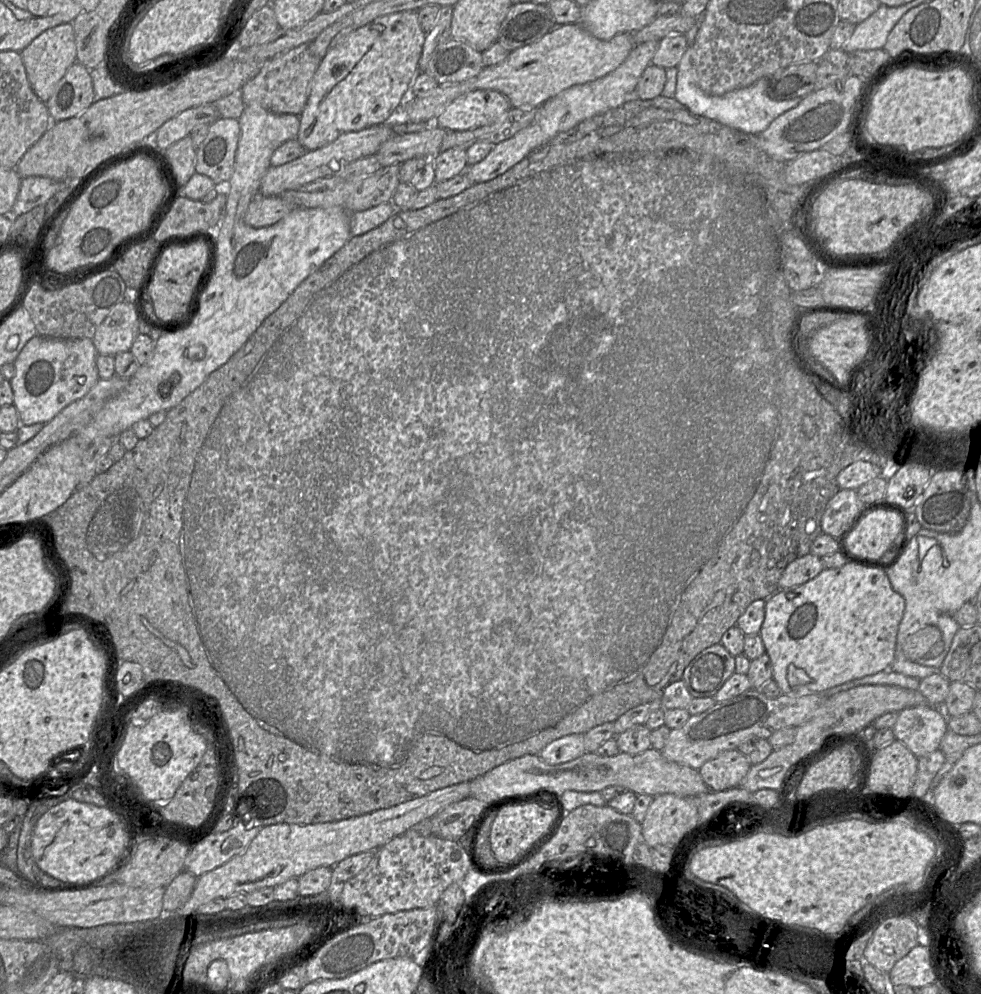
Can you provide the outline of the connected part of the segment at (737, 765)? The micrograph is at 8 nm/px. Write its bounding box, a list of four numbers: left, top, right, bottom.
[698,749,751,791]

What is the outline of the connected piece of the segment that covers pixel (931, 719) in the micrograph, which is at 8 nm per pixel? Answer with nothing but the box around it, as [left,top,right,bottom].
[892,705,948,758]

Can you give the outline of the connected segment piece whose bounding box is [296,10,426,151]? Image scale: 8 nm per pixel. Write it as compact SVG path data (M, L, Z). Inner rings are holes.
M409 10L379 16L368 24L355 29L344 38L338 40L335 45L328 50L326 55L320 60L317 70L315 71L315 74L313 76L307 103L304 110L299 116L300 127L296 137L299 143L307 151L313 151L335 141L341 134L353 131L360 131L370 126L386 123L393 112L398 108L398 106L400 104L404 104L404 101L411 95L412 83L419 73L418 62L421 56L425 35L426 33L419 23L417 11Z

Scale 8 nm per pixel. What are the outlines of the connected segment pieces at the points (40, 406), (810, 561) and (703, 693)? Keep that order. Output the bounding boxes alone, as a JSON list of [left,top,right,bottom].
[[10,335,100,425],[778,554,824,589],[682,643,735,698]]

